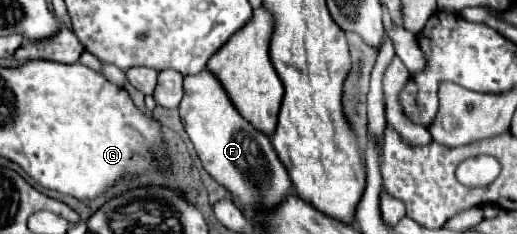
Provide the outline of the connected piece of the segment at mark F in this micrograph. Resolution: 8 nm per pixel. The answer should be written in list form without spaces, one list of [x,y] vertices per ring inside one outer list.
[[[205,68],[195,76],[185,76],[185,96],[179,104],[179,112],[203,168],[243,204],[245,212],[251,214],[255,208],[275,208],[275,204],[291,194],[293,184],[279,162],[269,136],[239,116],[225,88],[211,70]]]

